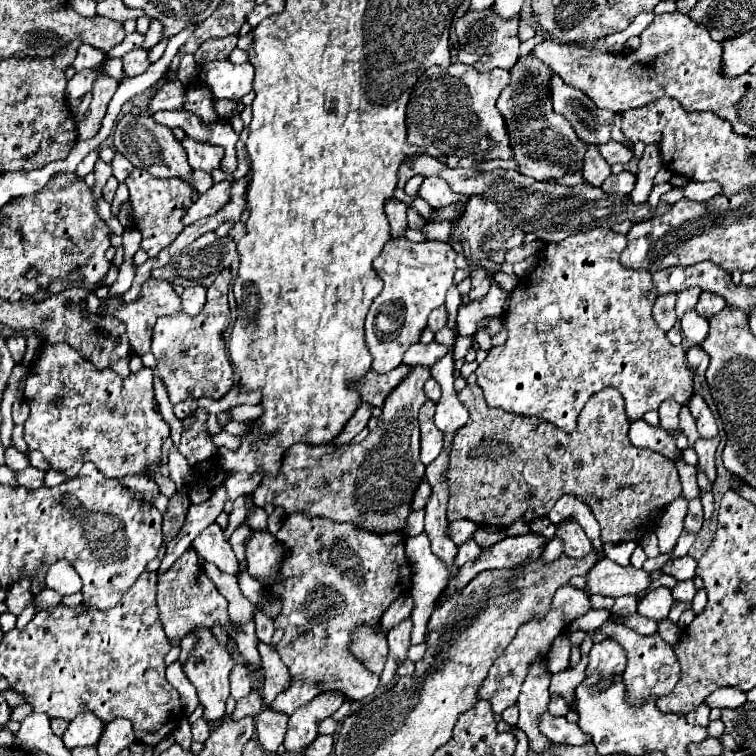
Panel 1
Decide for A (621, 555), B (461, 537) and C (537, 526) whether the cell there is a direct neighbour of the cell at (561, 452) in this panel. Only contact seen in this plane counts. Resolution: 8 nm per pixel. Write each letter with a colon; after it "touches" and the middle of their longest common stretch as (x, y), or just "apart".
A: touches (622, 541)
B: touches (465, 518)
C: touches (538, 517)

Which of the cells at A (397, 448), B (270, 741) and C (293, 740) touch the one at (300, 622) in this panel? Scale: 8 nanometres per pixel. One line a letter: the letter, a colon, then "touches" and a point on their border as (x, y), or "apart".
A: touches (344, 521)
B: touches (280, 711)
C: touches (318, 694)

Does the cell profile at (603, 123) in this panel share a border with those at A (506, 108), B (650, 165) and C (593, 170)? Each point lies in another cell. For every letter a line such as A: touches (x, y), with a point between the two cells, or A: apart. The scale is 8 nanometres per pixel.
A: touches (560, 114)
B: apart
C: touches (593, 142)

